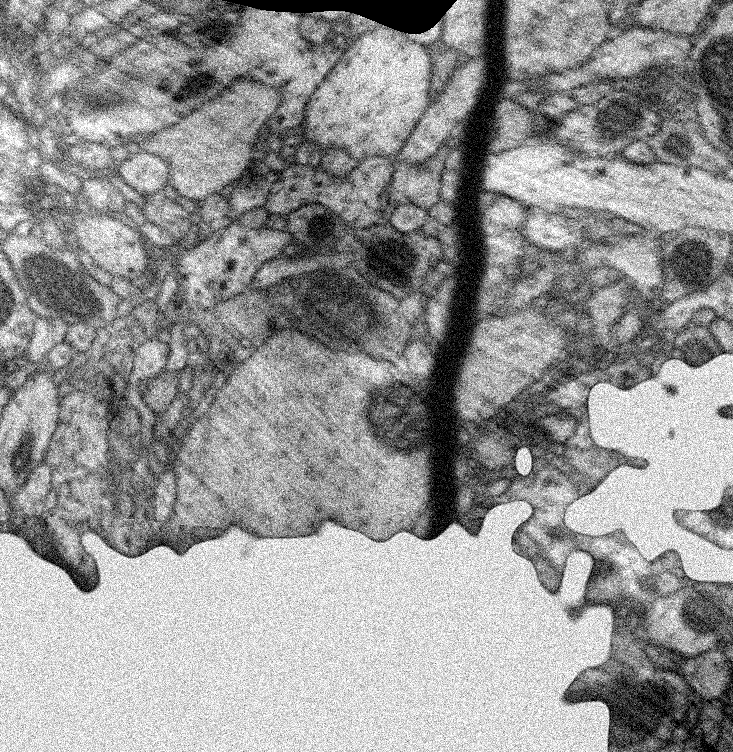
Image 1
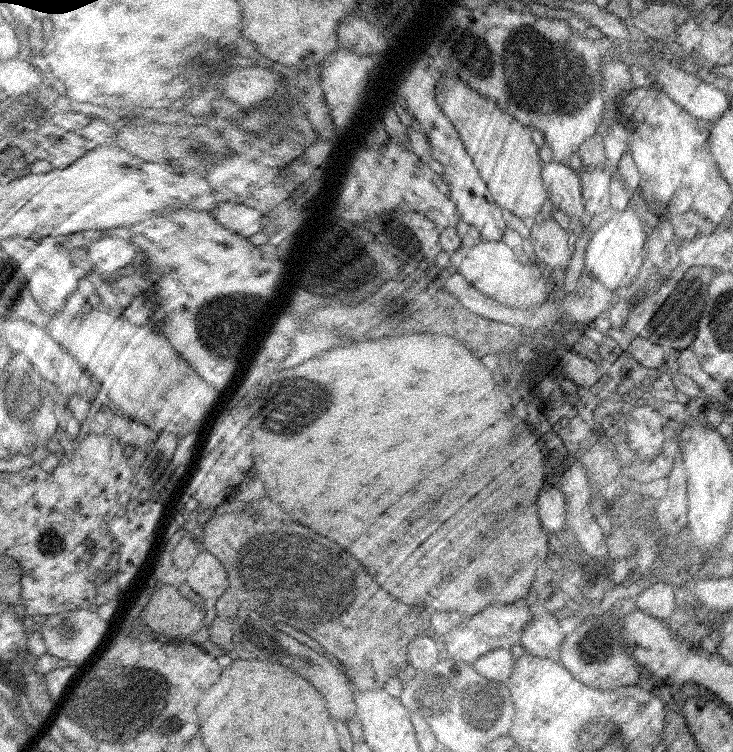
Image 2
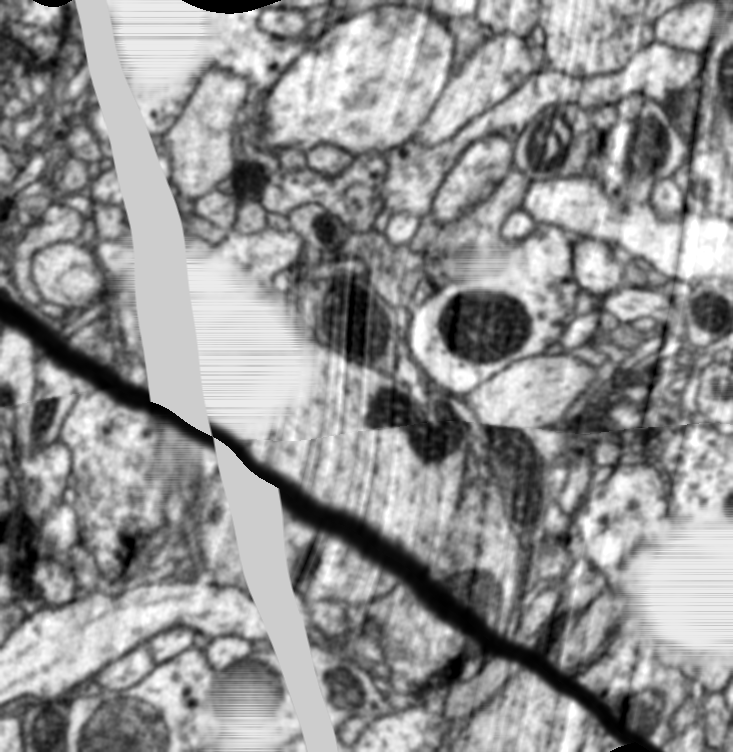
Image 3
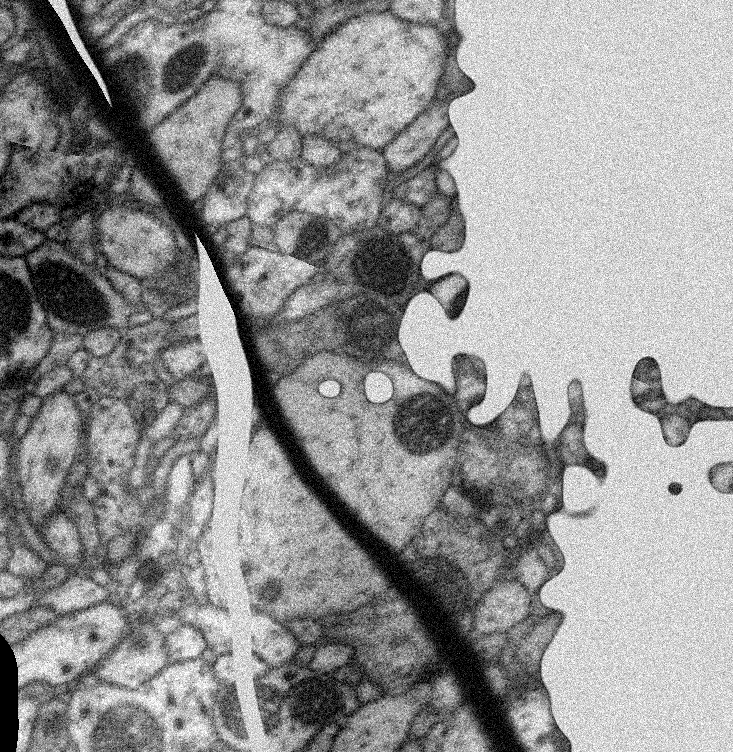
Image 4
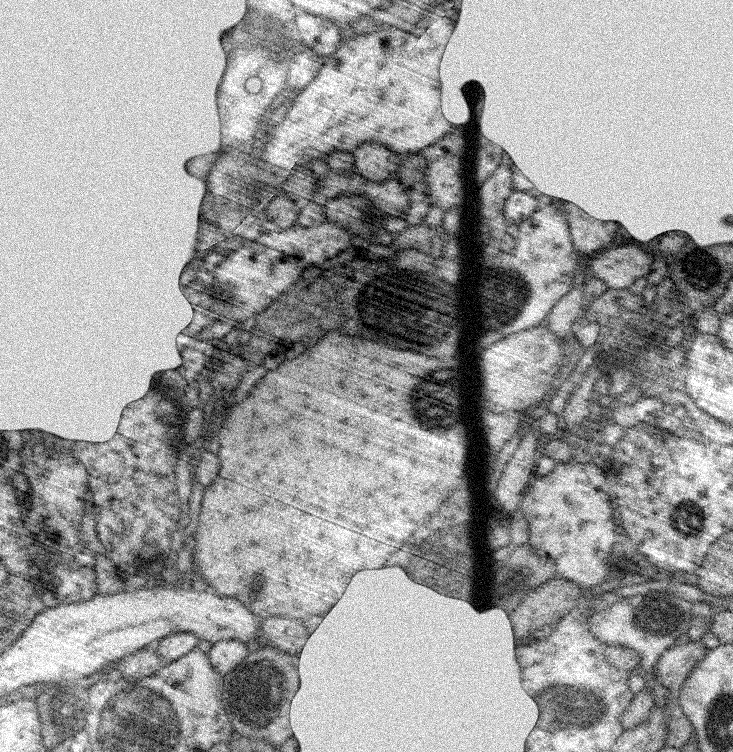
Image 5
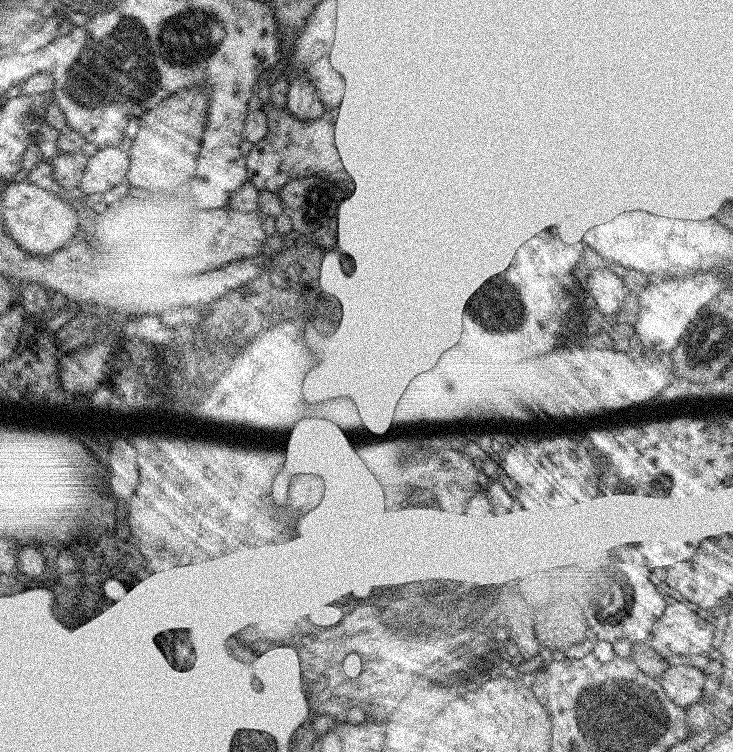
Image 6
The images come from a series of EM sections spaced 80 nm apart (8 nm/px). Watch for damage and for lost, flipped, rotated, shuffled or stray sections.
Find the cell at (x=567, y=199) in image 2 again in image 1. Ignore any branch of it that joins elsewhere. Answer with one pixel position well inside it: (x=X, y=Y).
(x=146, y=173)

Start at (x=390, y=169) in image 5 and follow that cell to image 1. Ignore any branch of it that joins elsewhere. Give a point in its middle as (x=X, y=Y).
(x=336, y=159)

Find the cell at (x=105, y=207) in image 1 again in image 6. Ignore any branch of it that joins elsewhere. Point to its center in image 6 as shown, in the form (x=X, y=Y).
(x=71, y=168)

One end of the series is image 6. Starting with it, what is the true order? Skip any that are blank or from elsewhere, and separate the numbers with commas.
6, 2, 4, 1, 3, 5

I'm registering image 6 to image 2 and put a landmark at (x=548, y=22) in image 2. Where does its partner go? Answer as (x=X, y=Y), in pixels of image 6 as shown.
(x=108, y=17)

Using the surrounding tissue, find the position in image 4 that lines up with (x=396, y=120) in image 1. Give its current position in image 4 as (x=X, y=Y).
(x=391, y=109)

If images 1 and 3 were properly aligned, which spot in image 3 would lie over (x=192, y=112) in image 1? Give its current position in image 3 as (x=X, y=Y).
(x=180, y=115)

